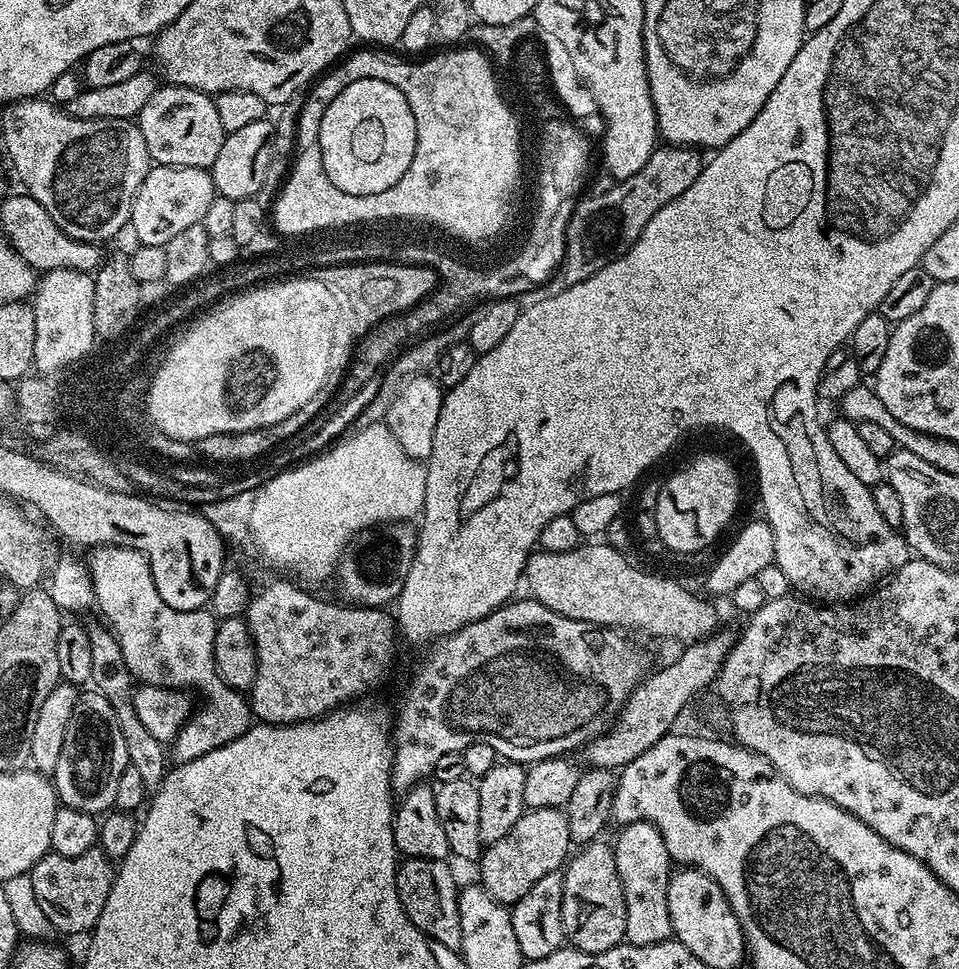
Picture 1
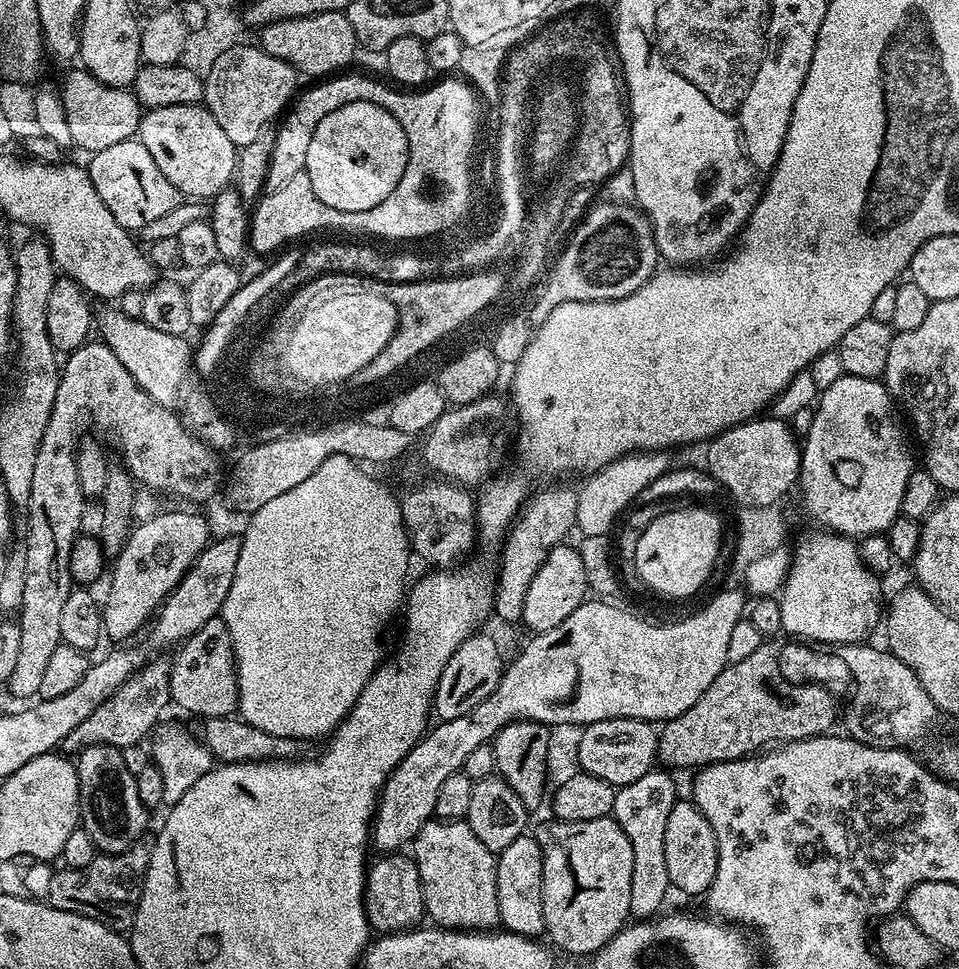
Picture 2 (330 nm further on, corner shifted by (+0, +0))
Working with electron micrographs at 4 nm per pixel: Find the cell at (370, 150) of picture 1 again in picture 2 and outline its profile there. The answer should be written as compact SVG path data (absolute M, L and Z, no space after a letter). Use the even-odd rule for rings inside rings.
M365 100L350 102L334 110L334 114L326 114L326 118L318 122L314 138L310 138L310 150L306 150L306 170L310 174L310 186L314 186L314 194L318 194L326 206L343 212L368 210L390 198L394 186L398 186L402 180L407 160L406 130L398 126L398 118L394 118L394 114L382 106Z

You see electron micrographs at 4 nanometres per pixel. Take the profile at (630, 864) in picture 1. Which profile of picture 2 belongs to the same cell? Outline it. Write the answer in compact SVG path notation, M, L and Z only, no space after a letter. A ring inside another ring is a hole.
M653 770L642 774L638 782L616 788L611 817L622 826L634 850L634 874L630 878L630 910L637 921L655 917L670 893L666 874L666 821L678 799L676 784L664 772Z

